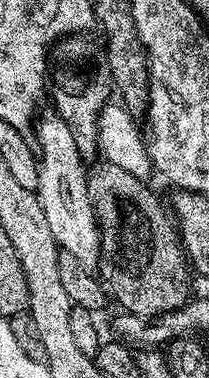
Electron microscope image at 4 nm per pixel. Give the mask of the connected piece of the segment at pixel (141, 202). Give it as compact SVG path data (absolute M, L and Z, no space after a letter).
M107 161L96 165L87 174L88 192L100 224L99 278L106 284L109 296L117 299L127 314L149 319L177 311L190 298L190 267L169 212L166 207L164 212L159 197L145 180Z

